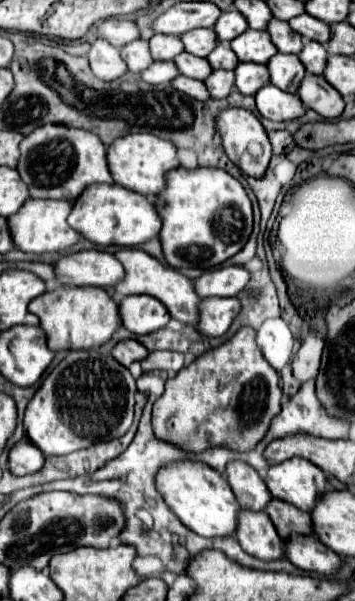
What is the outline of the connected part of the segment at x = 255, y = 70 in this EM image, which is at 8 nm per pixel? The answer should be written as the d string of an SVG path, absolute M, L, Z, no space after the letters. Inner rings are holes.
M240 62L234 72L236 72L236 88L242 94L254 96L262 86L266 86L270 82L270 72L262 64Z

